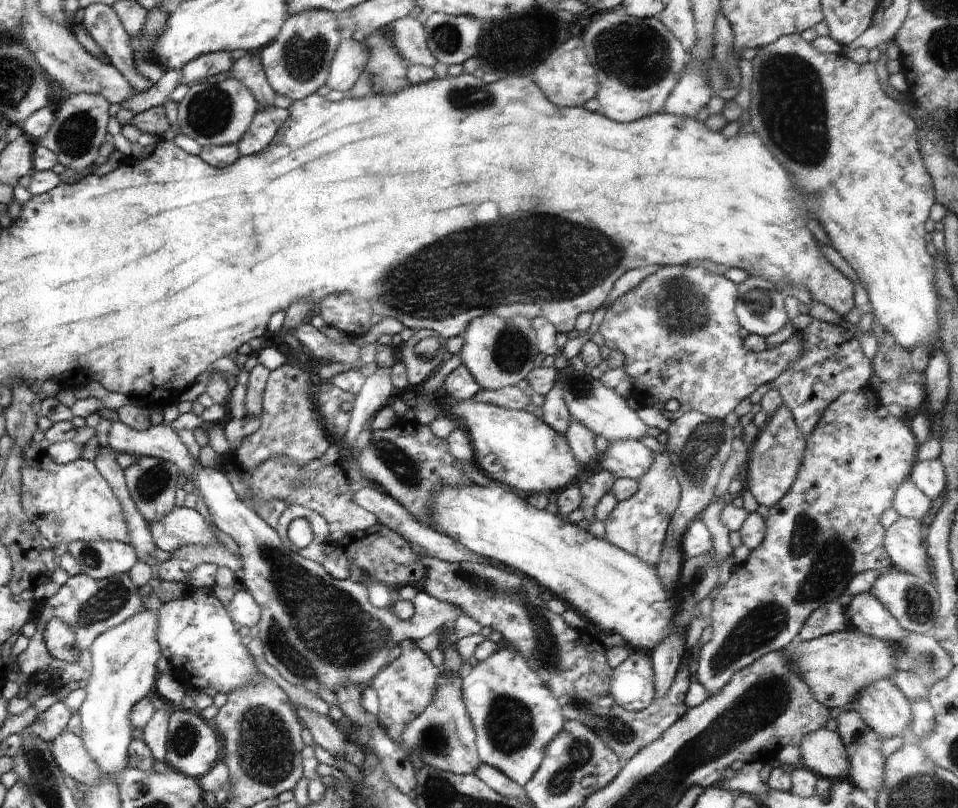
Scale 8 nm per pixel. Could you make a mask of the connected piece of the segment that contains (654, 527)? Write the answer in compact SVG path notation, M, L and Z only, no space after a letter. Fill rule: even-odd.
M653 454L652 466L646 474L638 480L638 490L634 496L624 501L618 501L610 516L604 520L606 528L606 542L644 560L650 566L656 566L664 548L666 534L671 524L672 516L678 509L680 486L674 475L674 468L668 454Z

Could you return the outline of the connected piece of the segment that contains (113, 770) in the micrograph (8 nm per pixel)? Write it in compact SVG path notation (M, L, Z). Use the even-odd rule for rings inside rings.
M153 595L150 598L150 604L142 606L142 610L136 616L128 618L126 622L114 626L113 629L106 630L101 637L97 638L90 650L92 670L84 687L86 692L84 702L77 711L82 732L79 737L84 744L84 750L98 764L100 772L108 774L110 778L114 778L114 774L118 774L120 770L129 766L129 746L133 743L133 724L130 723L133 708L144 696L148 696L158 674L156 662L162 654L160 654L160 644L156 638L156 628L158 628L158 610L163 602Z

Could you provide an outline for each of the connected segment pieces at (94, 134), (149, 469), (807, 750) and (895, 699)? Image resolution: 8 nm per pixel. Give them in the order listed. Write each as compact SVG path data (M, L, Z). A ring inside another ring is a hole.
M74 93L62 101L60 110L55 113L56 120L39 144L54 152L58 163L76 172L88 175L89 171L100 161L98 150L106 139L110 117L108 100L104 96Z
M144 456L123 470L123 474L130 498L146 522L162 520L166 514L173 512L174 506L176 506L174 504L174 492L176 492L176 484L178 484L178 470L172 462Z
M820 728L804 736L799 748L804 768L815 773L818 778L846 779L850 764L837 731Z
M888 678L872 682L860 690L851 707L879 736L900 737L910 727L910 701Z

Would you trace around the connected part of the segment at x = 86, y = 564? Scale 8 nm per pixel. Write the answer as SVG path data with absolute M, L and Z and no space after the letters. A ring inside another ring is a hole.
M112 540L70 542L68 553L76 560L81 573L96 579L127 574L138 562L132 546Z

